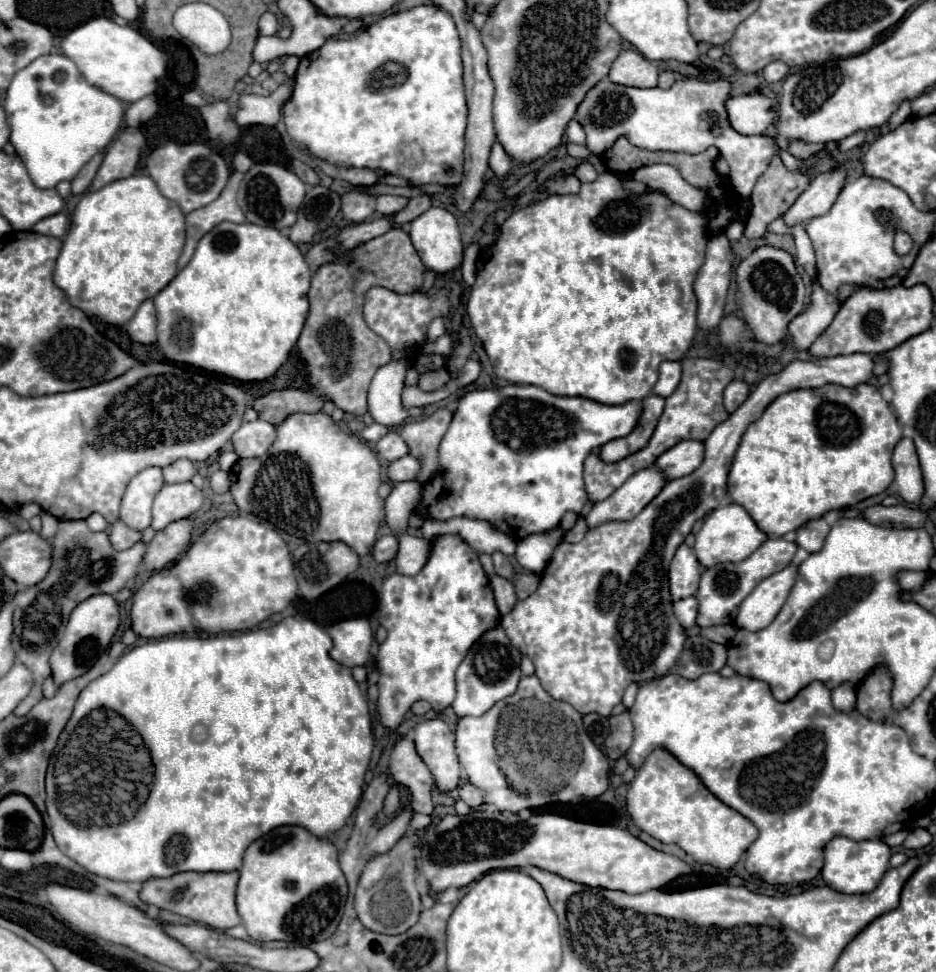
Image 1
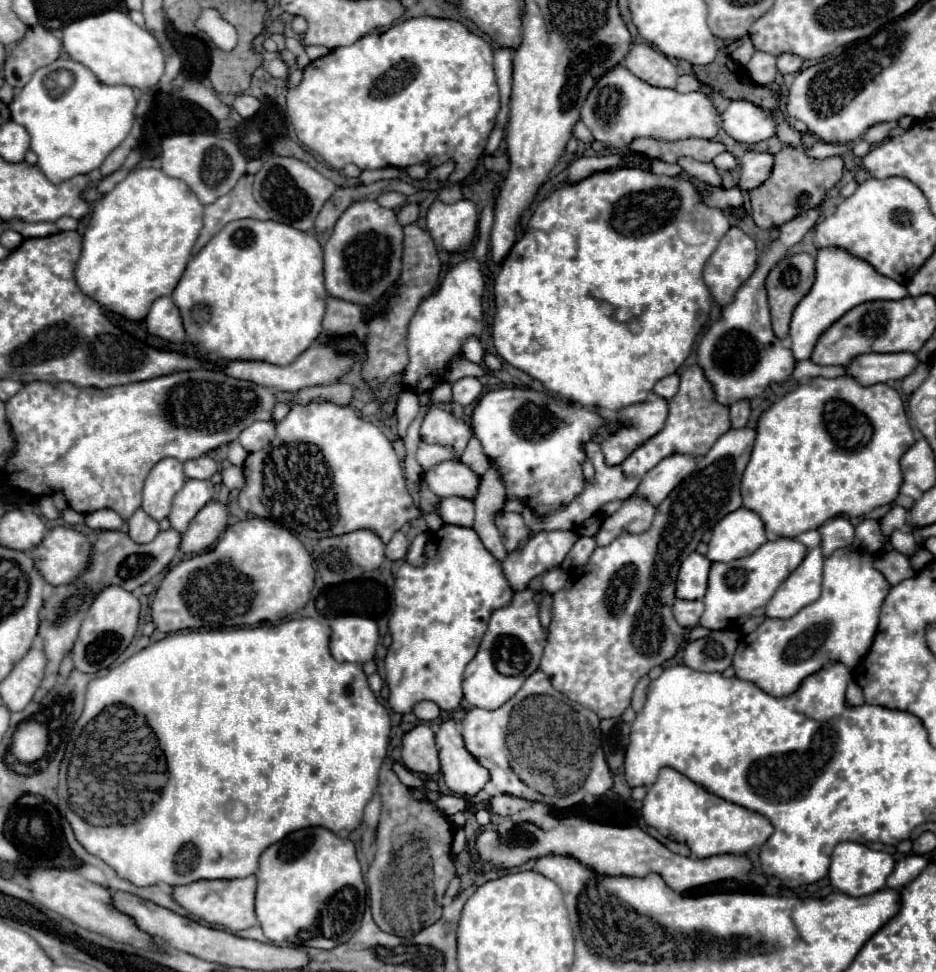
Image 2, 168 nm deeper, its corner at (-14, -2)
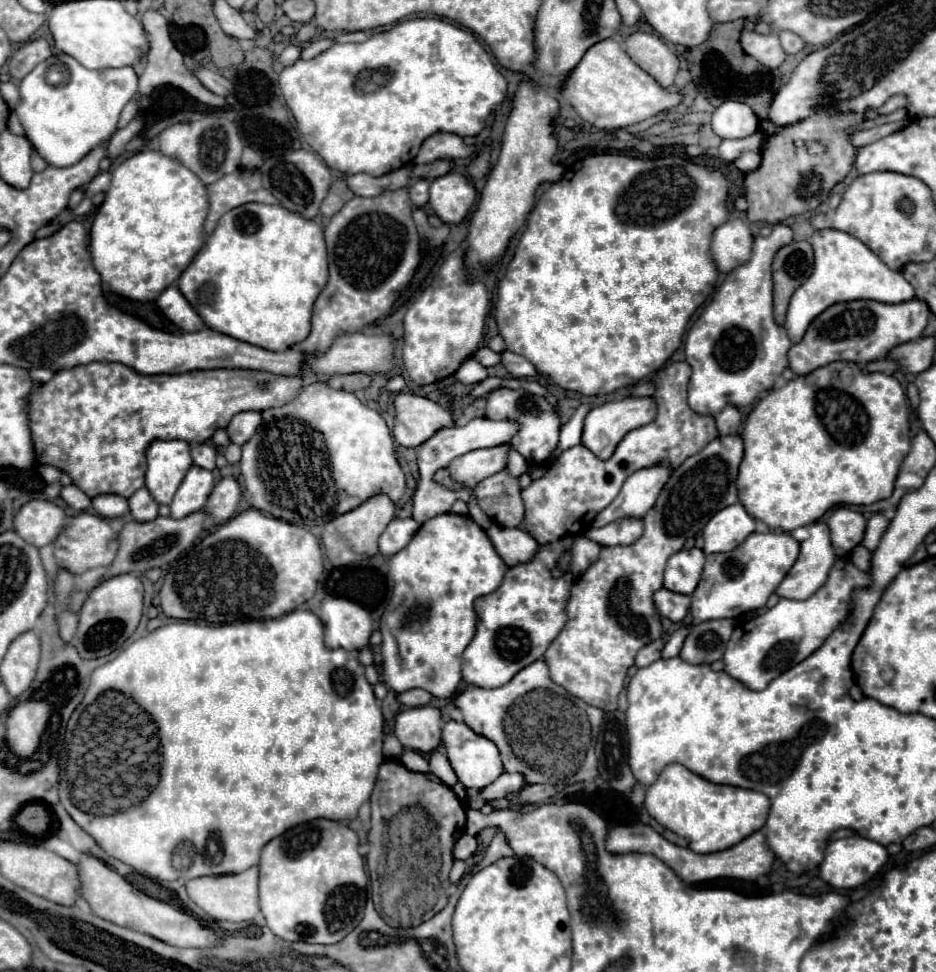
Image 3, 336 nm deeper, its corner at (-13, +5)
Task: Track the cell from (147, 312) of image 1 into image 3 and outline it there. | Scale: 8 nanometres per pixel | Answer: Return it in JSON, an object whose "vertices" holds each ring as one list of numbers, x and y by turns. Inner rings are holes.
{"vertices":[[175,285,167,287,161,293,161,297,157,299,157,305,183,331,199,331,199,329,205,329,203,319,199,317,199,313,195,313,195,309,191,309,191,305,183,297,183,293,179,293,179,287,175,287]]}

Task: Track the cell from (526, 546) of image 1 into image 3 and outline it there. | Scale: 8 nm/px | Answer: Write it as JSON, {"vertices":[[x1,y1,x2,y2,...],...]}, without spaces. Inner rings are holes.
{"vertices":[[491,525,487,529,487,535,499,553,499,557,511,567,517,563,531,561,533,553,539,549,539,543,523,529,503,529,501,525]]}

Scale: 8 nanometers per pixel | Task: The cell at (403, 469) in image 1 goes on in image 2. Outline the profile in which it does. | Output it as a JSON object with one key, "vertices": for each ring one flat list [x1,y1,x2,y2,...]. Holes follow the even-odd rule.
{"vertices":[[440,462,432,466,428,472,424,472,424,482,440,498,448,496,474,498,480,480,462,462]]}

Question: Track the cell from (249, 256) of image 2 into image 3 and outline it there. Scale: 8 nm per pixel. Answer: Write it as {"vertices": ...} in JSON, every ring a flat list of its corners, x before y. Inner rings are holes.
{"vertices":[[245,203,227,211,219,219,215,231,207,237,205,247,181,273,177,287,207,327,263,349,283,351,301,343,309,335,311,309,317,295,327,285,327,275,323,229,313,219,299,217,299,213,287,213,281,205]]}

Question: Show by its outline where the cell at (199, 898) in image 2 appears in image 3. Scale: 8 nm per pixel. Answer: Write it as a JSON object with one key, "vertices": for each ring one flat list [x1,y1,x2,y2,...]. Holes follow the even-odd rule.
{"vertices":[[251,867,239,875,217,875,217,877,197,877,187,881,189,897,213,919,217,921,251,921,259,913,257,899,257,875,259,869]]}

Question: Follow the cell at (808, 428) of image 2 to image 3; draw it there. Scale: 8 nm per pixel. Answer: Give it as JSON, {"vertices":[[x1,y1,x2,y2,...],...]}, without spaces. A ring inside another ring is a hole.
{"vertices":[[835,361,831,365,819,367,811,371,809,375,795,377,789,383,785,383,779,389,771,389,747,415,745,425,743,425,743,461,739,465,739,475,737,475,737,491,739,491,739,501,747,509,747,513,753,519,763,521,769,529,783,529,783,531,793,531,797,527,815,523,827,509,833,505,871,505,875,501,887,499,893,493,893,485,901,467,903,457,909,453,909,411,907,411,907,399,905,391,899,385,899,381,893,375,885,373,863,373,859,365,849,363,849,361]]}

